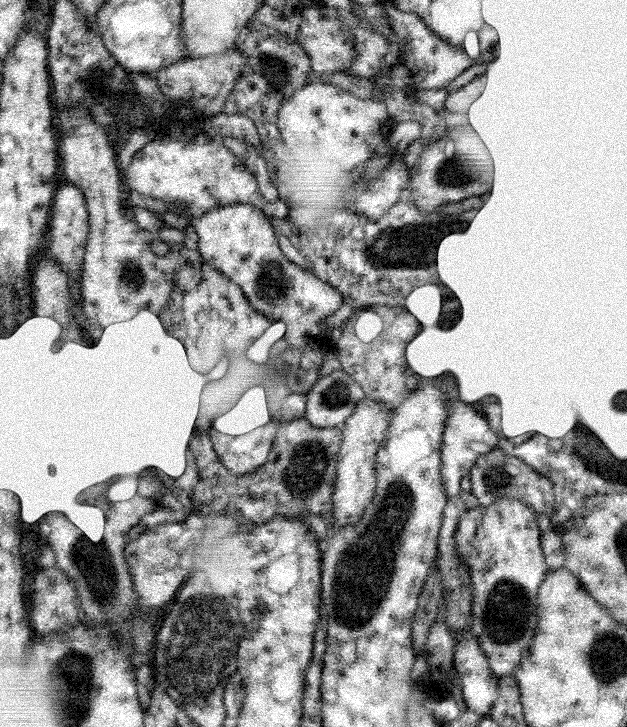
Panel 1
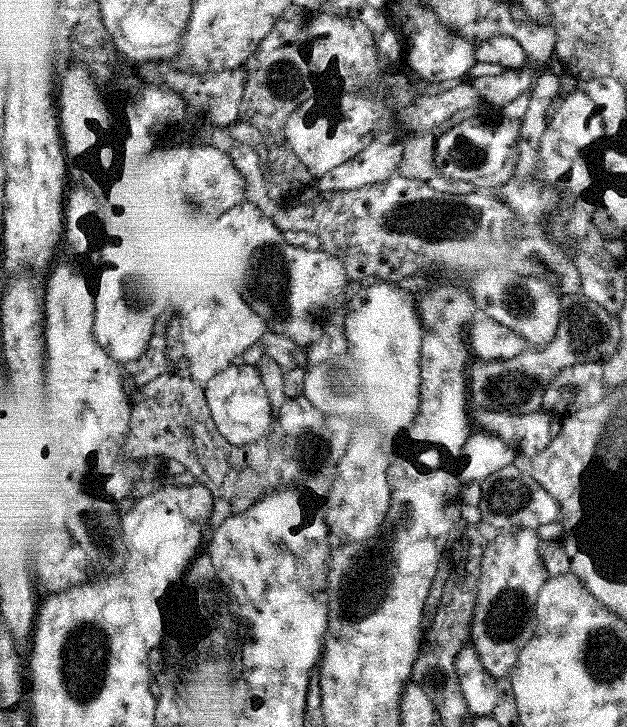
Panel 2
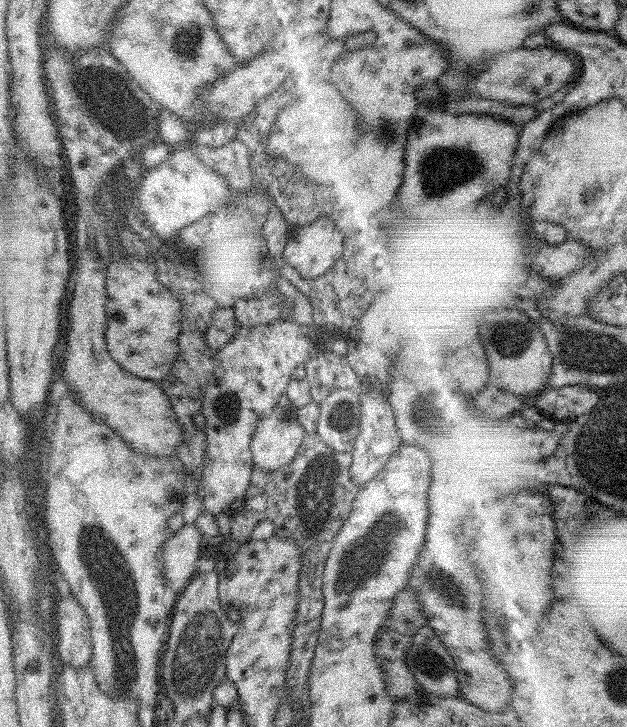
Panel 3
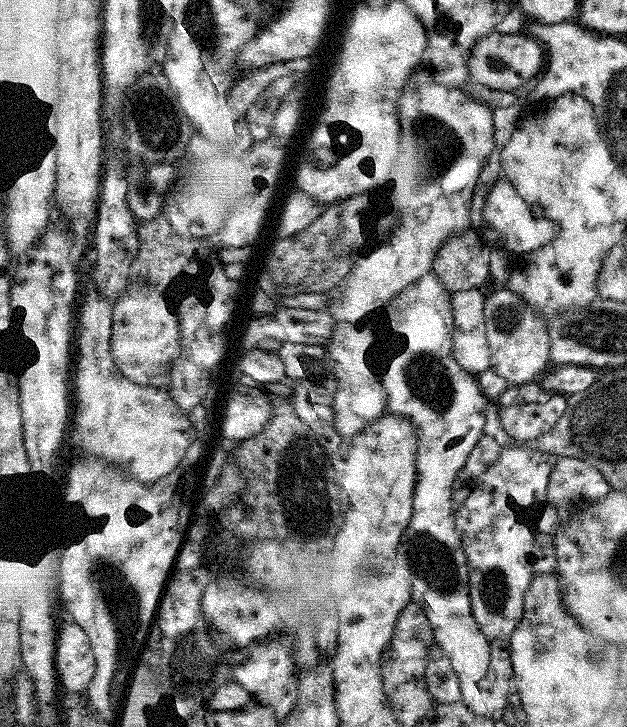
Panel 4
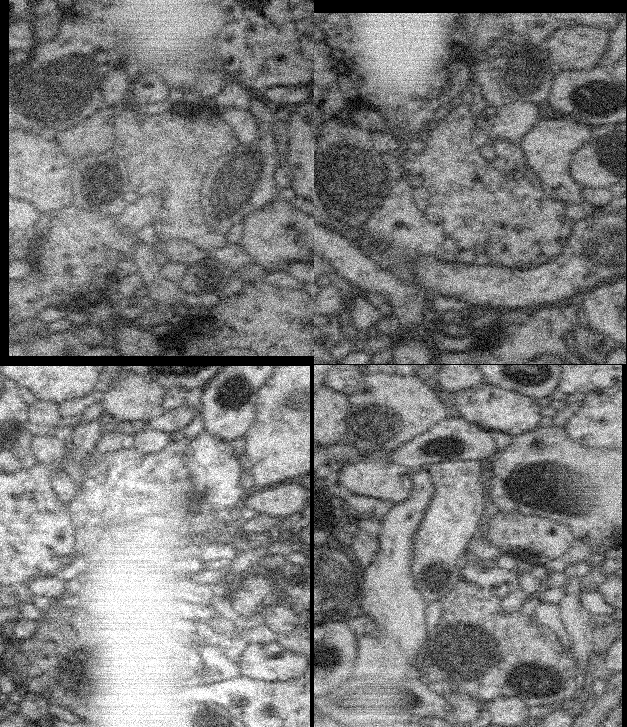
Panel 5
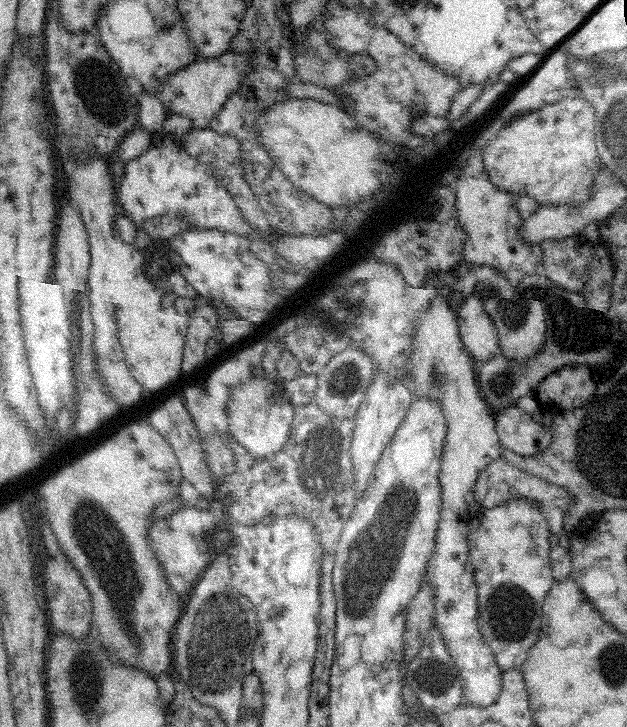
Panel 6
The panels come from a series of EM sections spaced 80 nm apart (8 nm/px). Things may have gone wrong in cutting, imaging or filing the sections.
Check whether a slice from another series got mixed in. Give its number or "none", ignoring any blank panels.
5

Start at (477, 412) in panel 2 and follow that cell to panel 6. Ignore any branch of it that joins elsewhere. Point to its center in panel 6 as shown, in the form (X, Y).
(521, 433)

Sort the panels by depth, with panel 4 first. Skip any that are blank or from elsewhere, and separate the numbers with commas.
4, 3, 6, 1, 2

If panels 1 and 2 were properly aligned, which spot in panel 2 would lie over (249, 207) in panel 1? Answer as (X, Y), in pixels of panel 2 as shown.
(248, 211)

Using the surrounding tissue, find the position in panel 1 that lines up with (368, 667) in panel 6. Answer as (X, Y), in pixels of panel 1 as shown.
(368, 675)

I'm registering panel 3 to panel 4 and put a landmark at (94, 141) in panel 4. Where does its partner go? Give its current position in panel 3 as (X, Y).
(55, 130)

